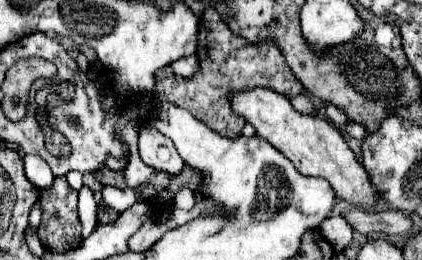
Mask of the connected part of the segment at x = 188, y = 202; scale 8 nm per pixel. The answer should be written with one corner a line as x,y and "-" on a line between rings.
183,186
175,196
173,196
173,206
181,208
181,210
191,210
195,204
195,194
191,192
191,188

